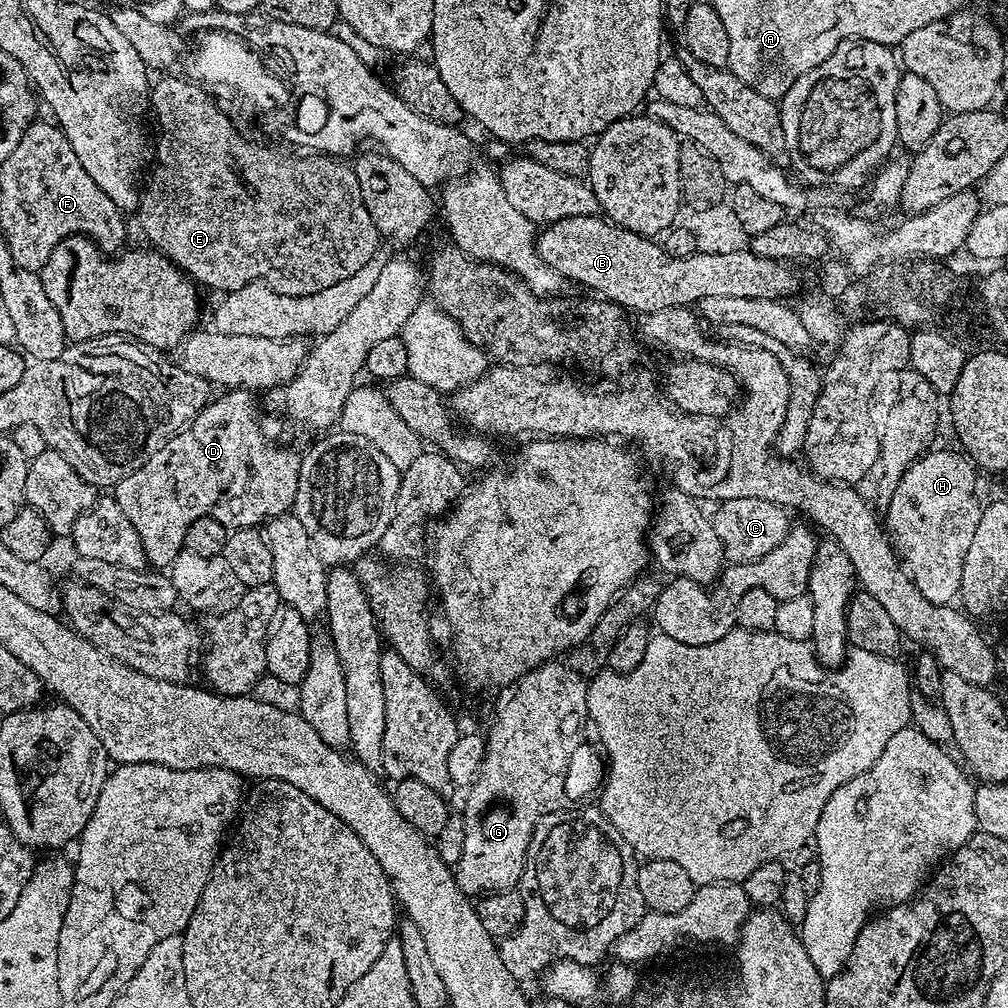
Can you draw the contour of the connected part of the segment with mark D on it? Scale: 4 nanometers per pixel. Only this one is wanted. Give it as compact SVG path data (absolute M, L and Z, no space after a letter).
M233 388L220 395L224 396L218 397L217 400L215 397L211 402L205 404L204 409L197 414L187 427L181 429L176 436L172 436L160 450L151 454L149 460L140 469L134 470L134 474L122 478L114 487L114 496L116 500L122 502L126 517L134 524L134 529L138 532L142 546L145 548L147 563L153 569L164 570L172 565L176 555L183 549L184 535L190 526L190 522L198 522L198 518L209 516L225 524L229 530L235 530L237 528L256 528L257 526L263 525L271 517L282 516L293 511L296 503L296 495L298 494L298 474L300 473L301 453L299 451L297 453L291 452L288 448L279 448L264 433L264 428L260 425L260 412L256 409L255 398L252 397L255 395L251 391L242 388Z

